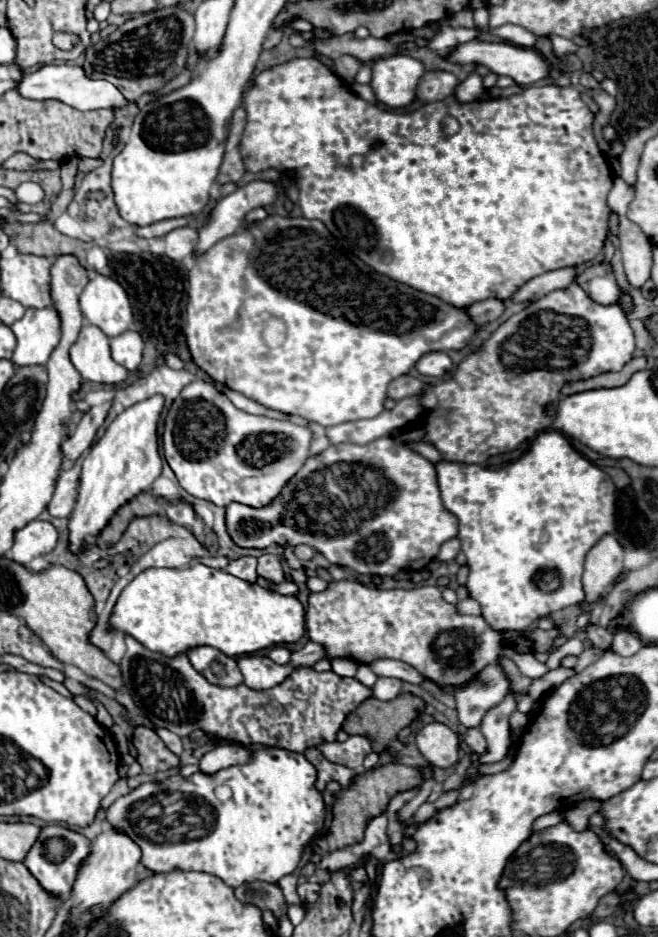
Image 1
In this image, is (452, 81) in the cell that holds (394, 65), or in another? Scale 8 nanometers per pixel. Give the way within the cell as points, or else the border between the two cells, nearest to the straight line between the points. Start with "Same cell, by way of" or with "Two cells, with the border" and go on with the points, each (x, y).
Two cells, with the border (417, 102), (417, 86), (419, 85), (421, 78), (428, 71)

